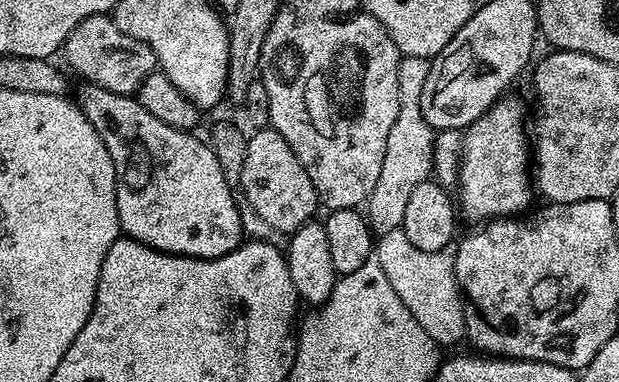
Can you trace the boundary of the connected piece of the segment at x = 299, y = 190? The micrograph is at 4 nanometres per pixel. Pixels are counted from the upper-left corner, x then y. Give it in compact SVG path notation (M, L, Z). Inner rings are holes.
M270 126L253 131L247 137L245 158L242 161L241 190L250 198L250 206L258 210L258 215L274 230L291 234L302 225L309 223L318 209L316 191L310 182L310 174L302 170L302 162L290 150L286 138Z

